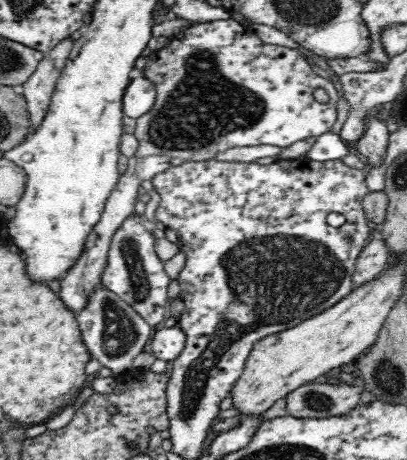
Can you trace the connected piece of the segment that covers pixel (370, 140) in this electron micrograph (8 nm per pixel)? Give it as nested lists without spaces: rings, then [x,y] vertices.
[[[369,109],[363,117],[363,124],[365,133],[354,143],[354,148],[369,161],[369,165],[379,165],[385,157],[390,136],[385,120],[379,119]]]

